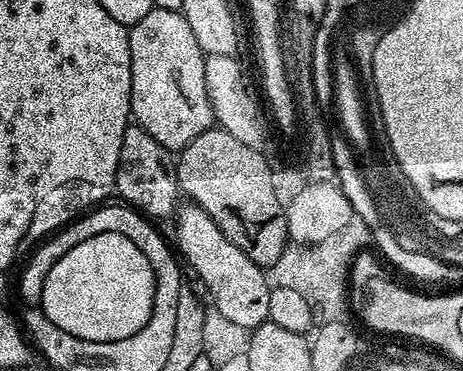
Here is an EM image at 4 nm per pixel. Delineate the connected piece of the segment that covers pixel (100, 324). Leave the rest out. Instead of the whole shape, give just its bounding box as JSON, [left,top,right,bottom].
[38,230,158,343]

